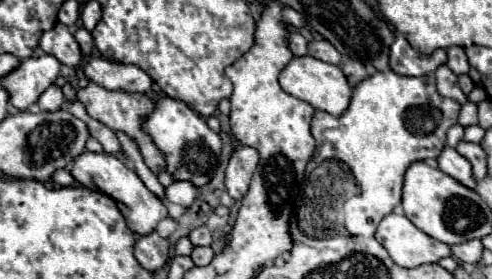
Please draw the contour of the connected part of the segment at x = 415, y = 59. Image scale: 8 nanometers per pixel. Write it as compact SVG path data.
M397 35L395 43L391 45L391 69L397 75L427 75L443 63L447 63L445 49L437 49L431 55L421 55L403 35Z

